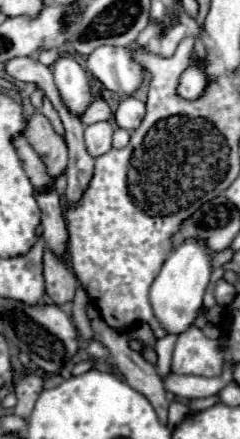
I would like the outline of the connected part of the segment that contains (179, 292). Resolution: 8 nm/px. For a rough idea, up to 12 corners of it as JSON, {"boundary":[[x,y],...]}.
{"boundary":[[203,241],[169,253],[149,291],[169,335],[201,313],[211,279]]}

